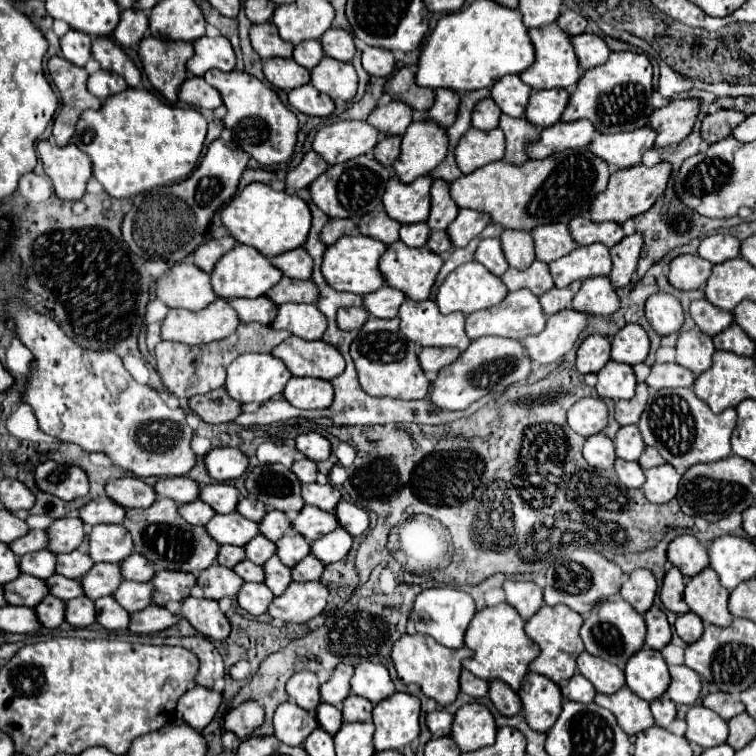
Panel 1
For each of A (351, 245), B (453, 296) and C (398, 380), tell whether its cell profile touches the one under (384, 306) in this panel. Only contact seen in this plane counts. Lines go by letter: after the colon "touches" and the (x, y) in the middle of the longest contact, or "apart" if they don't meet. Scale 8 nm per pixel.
A: touches (374, 290)
B: apart
C: touches (382, 318)

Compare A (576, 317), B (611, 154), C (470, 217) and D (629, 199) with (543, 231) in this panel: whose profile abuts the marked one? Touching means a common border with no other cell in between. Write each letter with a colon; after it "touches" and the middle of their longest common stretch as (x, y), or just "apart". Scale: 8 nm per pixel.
A: apart
B: apart
C: apart
D: apart

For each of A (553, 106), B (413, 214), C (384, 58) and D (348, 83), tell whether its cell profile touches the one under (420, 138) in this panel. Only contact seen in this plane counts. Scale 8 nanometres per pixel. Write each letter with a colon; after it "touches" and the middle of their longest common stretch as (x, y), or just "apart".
A: apart
B: touches (412, 180)
C: apart
D: apart

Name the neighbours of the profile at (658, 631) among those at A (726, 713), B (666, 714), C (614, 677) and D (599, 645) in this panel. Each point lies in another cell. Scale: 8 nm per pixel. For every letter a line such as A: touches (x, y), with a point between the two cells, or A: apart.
A: apart
B: apart
C: apart
D: touches (646, 628)

